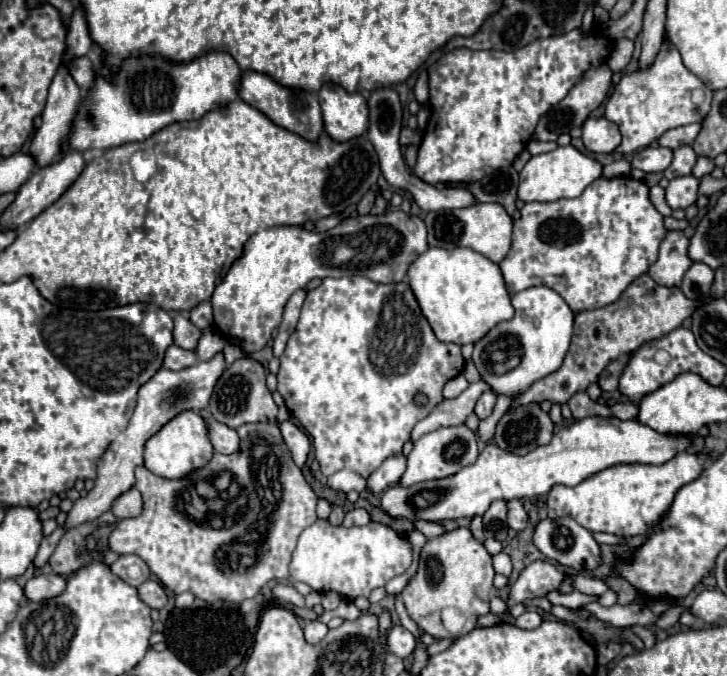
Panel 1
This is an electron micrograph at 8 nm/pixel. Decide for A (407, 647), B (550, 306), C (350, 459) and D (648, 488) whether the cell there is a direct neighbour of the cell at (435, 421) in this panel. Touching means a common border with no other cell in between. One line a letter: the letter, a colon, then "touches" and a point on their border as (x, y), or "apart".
A: apart
B: touches (486, 383)
C: touches (423, 417)
D: apart

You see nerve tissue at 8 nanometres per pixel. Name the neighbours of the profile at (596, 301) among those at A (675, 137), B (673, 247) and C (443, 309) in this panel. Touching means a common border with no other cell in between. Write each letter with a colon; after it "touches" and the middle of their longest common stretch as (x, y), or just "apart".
A: apart
B: touches (657, 251)
C: touches (503, 280)

